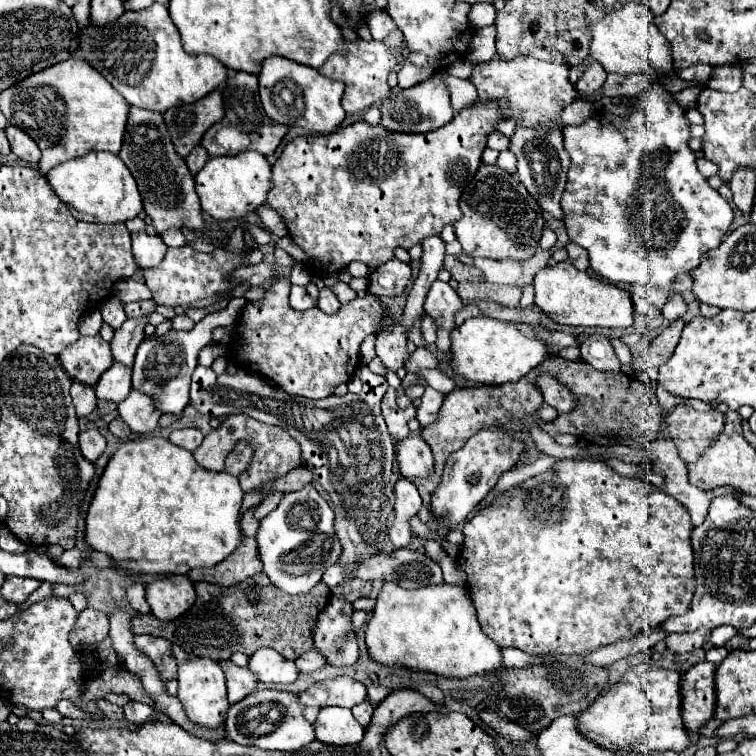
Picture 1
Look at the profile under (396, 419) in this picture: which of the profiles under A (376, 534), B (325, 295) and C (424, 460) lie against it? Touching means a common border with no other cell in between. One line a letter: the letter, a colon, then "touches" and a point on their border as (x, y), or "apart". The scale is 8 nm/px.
A: touches (383, 415)
B: apart
C: touches (404, 438)

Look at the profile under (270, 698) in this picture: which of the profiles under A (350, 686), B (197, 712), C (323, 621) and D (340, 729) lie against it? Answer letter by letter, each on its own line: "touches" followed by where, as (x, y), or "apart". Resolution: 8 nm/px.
A: touches (299, 701)
B: touches (226, 714)
C: apart
D: touches (314, 731)

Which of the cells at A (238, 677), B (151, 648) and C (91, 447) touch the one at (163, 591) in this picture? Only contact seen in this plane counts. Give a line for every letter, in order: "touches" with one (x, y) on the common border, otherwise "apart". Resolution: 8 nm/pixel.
A: apart
B: apart
C: apart

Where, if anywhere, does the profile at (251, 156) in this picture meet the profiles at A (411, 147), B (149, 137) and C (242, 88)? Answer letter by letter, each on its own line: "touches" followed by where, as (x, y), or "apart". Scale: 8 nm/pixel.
A: touches (270, 184)
B: touches (197, 194)
C: touches (258, 152)

